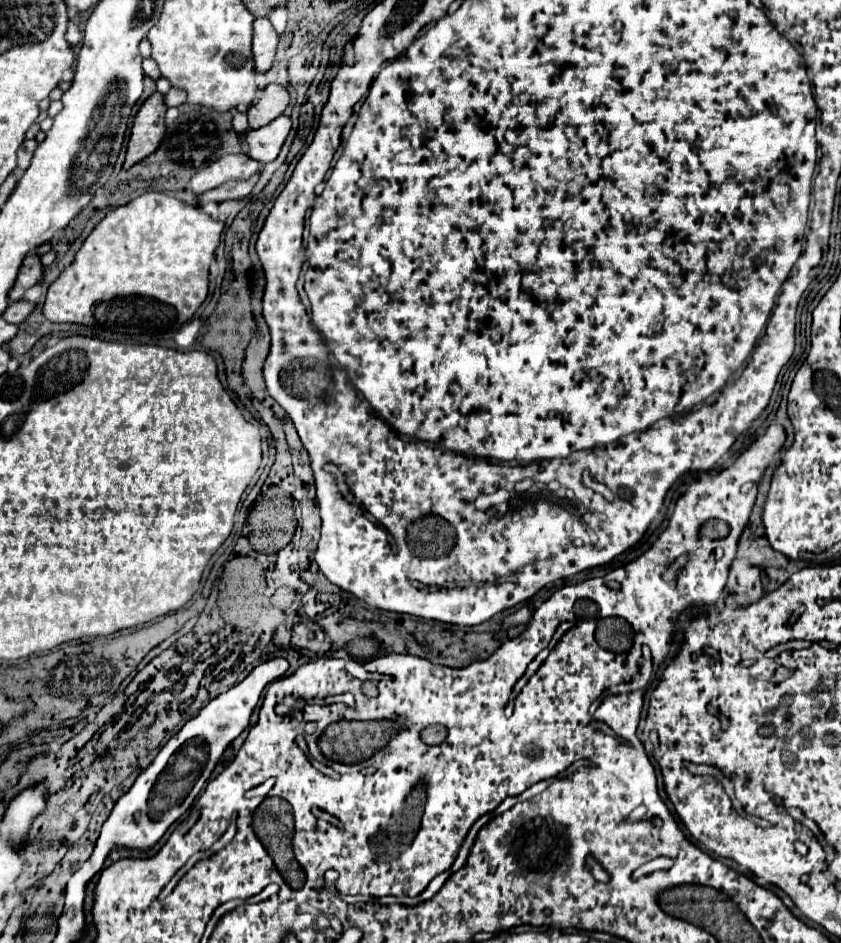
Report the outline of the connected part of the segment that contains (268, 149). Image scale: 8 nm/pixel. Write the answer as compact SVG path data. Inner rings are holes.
M279 116L259 130L247 130L245 134L239 136L239 142L247 146L247 156L253 156L253 160L267 164L277 158L289 130L291 130L289 116Z

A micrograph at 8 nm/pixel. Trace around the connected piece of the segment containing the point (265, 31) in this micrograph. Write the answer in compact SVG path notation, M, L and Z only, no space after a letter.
M255 18L253 22L253 60L255 60L257 72L265 72L271 68L277 42L279 42L279 34L271 26L271 22L267 18Z

